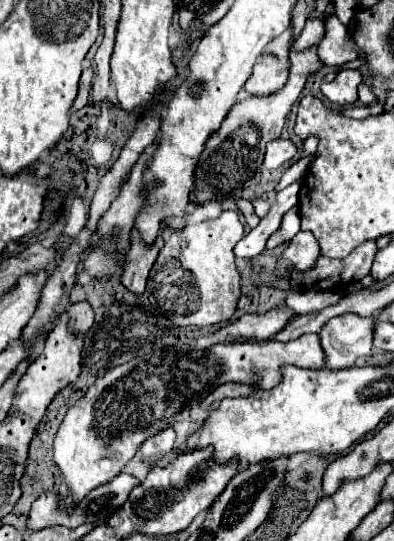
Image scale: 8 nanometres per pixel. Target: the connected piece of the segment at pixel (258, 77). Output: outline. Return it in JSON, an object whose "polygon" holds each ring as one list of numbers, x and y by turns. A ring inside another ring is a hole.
{"polygon":[[266,51,254,65,254,71,246,81,246,91,250,95,270,95,274,91,280,91,286,79,288,59,278,59,276,55]]}

